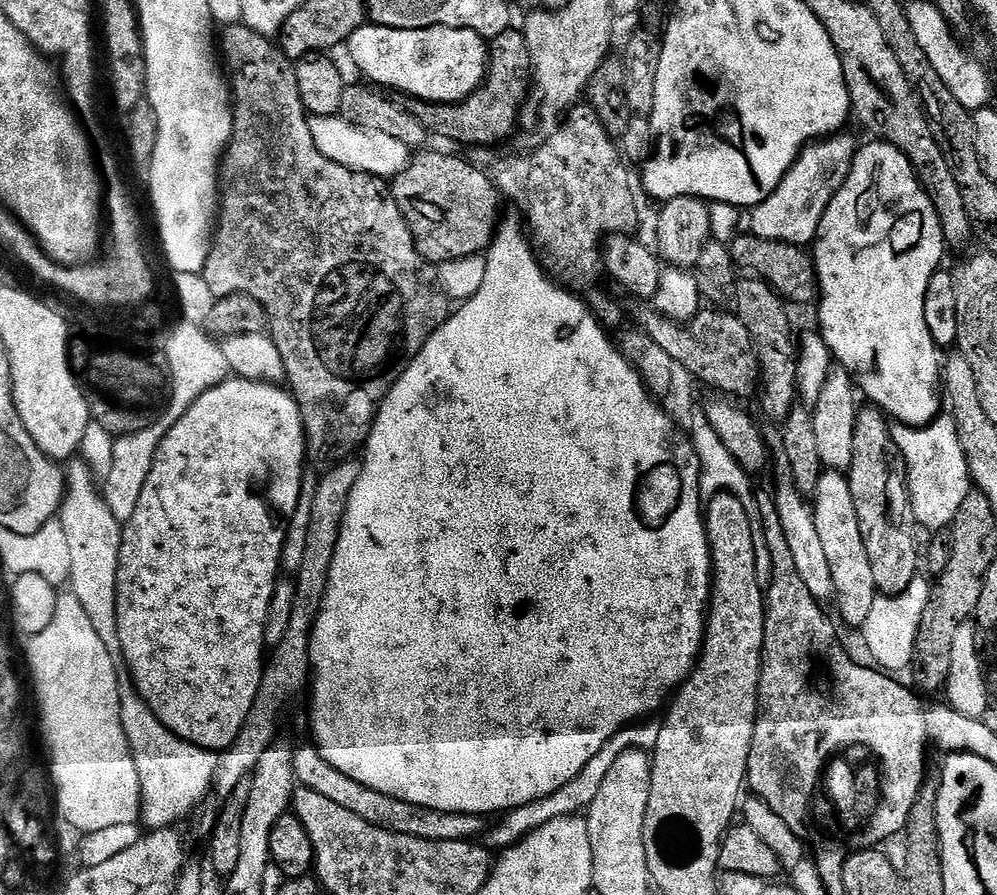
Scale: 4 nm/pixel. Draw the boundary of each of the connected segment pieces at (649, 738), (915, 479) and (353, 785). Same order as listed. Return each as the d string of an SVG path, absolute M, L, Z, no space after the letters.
M644 726L624 728L610 742L606 742L606 746L602 746L602 750L598 750L598 754L584 767L584 772L578 774L578 778L566 782L566 786L562 786L562 790L554 790L554 794L550 794L538 802L530 802L526 806L518 806L512 809L512 811L505 813L503 818L497 819L500 821L493 828L491 825L483 837L482 843L484 847L489 850L513 848L515 844L522 843L530 834L534 834L536 830L546 826L548 822L564 819L567 816L574 816L587 810L594 800L598 798L598 792L602 790L602 782L605 781L606 774L610 774L610 770L614 767L614 762L618 762L618 758L622 758L624 752L630 751L631 748L654 750L658 746L657 729L655 727L640 727Z
M932 432L925 448L916 448L907 453L908 491L912 493L912 509L916 523L921 529L947 529L956 520L962 502L966 502L969 492L973 491L972 473L968 470L966 454L955 439L940 441L940 436Z
M315 746L297 747L295 753L296 778L303 787L322 794L322 798L330 798L330 802L338 802L338 806L345 810L354 810L354 814L358 814L358 818L366 818L370 826L378 826L394 834L406 834L410 838L426 838L426 842L475 841L485 835L485 817L430 810L426 806L414 806L410 802L390 798L390 794L378 794L378 790L370 790L362 786L362 782L354 782L354 778L346 778L342 770L336 770L330 762L326 762L326 758L322 758L320 749Z

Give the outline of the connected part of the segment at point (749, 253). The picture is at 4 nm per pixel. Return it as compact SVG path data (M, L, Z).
M740 234L732 240L730 251L732 262L741 273L764 280L785 301L808 304L819 297L820 277L816 275L816 263L801 245Z

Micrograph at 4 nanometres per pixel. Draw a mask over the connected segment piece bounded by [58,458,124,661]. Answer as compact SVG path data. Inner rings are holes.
M73 458L67 461L66 491L58 519L62 522L62 530L66 530L66 538L70 542L70 574L68 579L71 595L76 596L78 602L82 602L82 606L86 609L86 615L90 617L90 623L93 624L94 630L98 633L98 638L102 638L106 650L110 650L110 658L119 661L124 655L122 638L119 637L118 602L116 601L122 524L115 520L114 514L108 509L101 485L84 459Z

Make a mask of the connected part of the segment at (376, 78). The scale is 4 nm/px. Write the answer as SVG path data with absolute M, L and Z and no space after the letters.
M368 22L349 38L346 51L352 55L353 62L360 67L361 74L368 79L365 81L384 90L393 88L396 92L408 92L404 94L417 100L426 100L429 104L454 104L467 101L469 99L467 96L483 82L484 75L487 77L490 72L490 48L485 37L465 28L434 26L418 30L402 30L383 28L381 24Z

